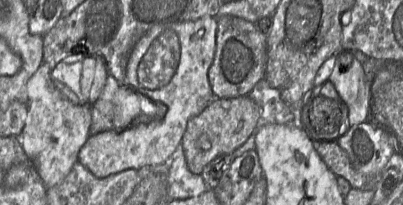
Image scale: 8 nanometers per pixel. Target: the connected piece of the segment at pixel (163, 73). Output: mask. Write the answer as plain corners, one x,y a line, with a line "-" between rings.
205,16
200,19
194,21
186,21
186,22
179,22
179,23
172,23
172,24
165,24
165,25
157,25
151,28
135,45
132,50
131,56
129,58
127,64
127,72
126,72
126,79
127,85
130,88
135,89
142,95
148,97
149,99
156,102
158,107
162,107
161,104
165,107
165,111
163,110
164,115
158,119
151,119
147,120
147,115
145,115
144,122
136,122
135,124
130,125
130,128
124,131
121,130
109,130
104,131
98,134
90,135
87,139
86,143
80,149
78,154
78,162
85,166
94,176
97,178
105,178
110,175
122,172
127,169
137,169
140,171
146,171
149,168
155,167
163,167
168,166
169,161
171,160
174,153
180,148
181,141
183,135
185,133
188,121
199,115
215,98
212,92
211,85
209,83
208,78
208,70
213,62
215,49
216,49
216,34
217,34
217,20
216,17

